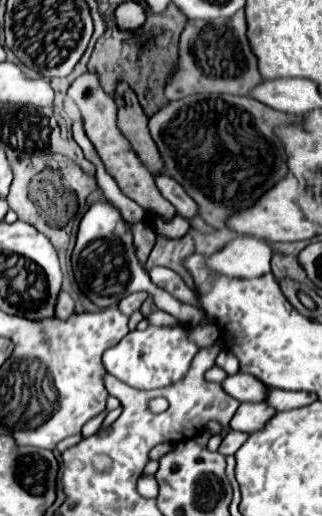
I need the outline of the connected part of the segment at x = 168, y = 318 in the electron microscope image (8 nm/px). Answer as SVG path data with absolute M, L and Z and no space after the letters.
M161 310L151 312L151 314L147 316L147 320L149 320L149 324L157 324L157 326L171 326L171 324L177 324L177 320L175 320L171 314L161 312Z

